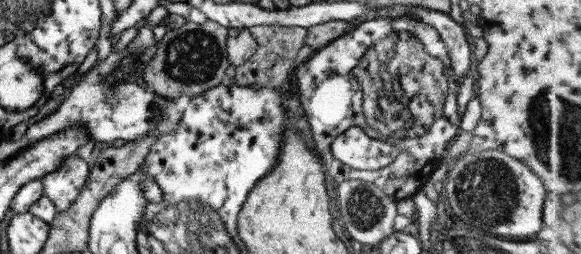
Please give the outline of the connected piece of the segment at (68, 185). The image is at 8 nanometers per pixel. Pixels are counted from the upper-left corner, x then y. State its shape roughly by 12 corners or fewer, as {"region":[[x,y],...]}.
{"region":[[74,154],[42,176],[56,213],[68,210],[88,172]]}

